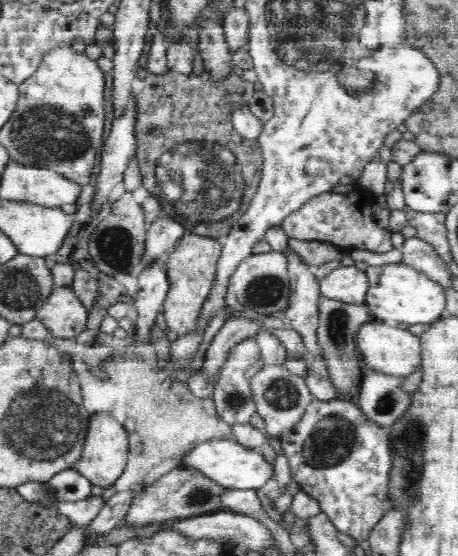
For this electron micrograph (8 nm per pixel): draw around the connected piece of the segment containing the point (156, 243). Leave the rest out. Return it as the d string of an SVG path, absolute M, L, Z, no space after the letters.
M165 210L159 217L152 221L148 228L146 240L146 253L143 257L143 265L149 263L148 259L158 259L168 249L172 249L182 236L185 235L186 225L184 222Z

